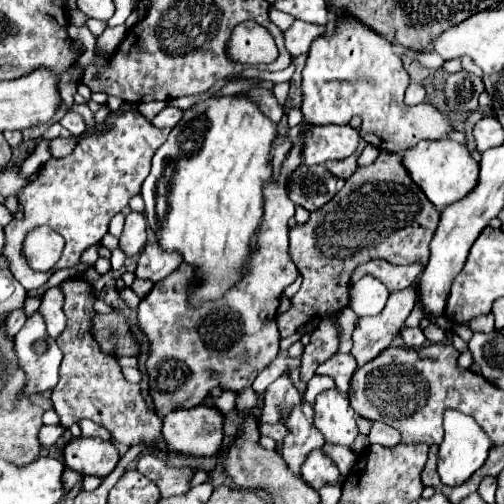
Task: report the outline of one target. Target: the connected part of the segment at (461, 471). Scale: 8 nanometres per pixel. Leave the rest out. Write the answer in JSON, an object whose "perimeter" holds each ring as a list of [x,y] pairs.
{"perimeter":[[[446,410],[444,414],[444,442],[440,444],[438,452],[438,474],[442,484],[446,486],[460,486],[464,484],[488,458],[488,450],[492,448],[490,438],[482,428],[466,414],[456,410]]]}

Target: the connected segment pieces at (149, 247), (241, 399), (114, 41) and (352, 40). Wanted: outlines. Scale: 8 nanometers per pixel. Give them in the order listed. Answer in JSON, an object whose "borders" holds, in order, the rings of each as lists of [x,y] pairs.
{"borders":[[[[154,240],[144,246],[144,250],[138,258],[136,276],[158,282],[158,280],[166,278],[170,272],[174,272],[180,264],[182,264],[182,256],[178,256],[176,252],[174,254],[166,252],[162,248],[162,244],[158,244],[158,240]]],[[[252,388],[236,392],[236,410],[238,412],[250,412],[256,406],[258,406],[258,396],[254,394]]],[[[124,24],[114,26],[114,28],[106,28],[100,36],[98,36],[98,46],[106,52],[106,56],[112,56],[114,50],[118,48],[118,44],[122,42],[122,38],[126,36],[128,28]]],[[[340,14],[334,20],[334,34],[320,36],[310,48],[302,72],[302,114],[312,126],[348,124],[352,116],[360,116],[360,136],[368,144],[386,152],[402,152],[412,148],[418,140],[446,138],[452,128],[440,110],[430,104],[404,104],[408,84],[408,72],[392,44],[354,16]]]]}

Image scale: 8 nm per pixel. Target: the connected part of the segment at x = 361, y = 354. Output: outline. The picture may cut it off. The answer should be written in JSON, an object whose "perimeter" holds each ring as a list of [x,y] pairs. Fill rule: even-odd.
{"perimeter":[[[414,280],[408,288],[400,292],[392,292],[384,310],[372,318],[358,318],[356,328],[352,332],[352,356],[356,358],[358,366],[364,366],[368,360],[378,356],[384,348],[392,344],[400,328],[404,326],[406,316],[416,304],[418,282]]]}

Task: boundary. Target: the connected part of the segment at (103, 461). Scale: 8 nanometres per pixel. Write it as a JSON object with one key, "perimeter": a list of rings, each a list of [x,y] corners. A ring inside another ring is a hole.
{"perimeter":[[[74,438],[64,448],[66,466],[80,472],[82,476],[108,476],[118,460],[118,448],[114,442],[106,442],[102,438]]]}

